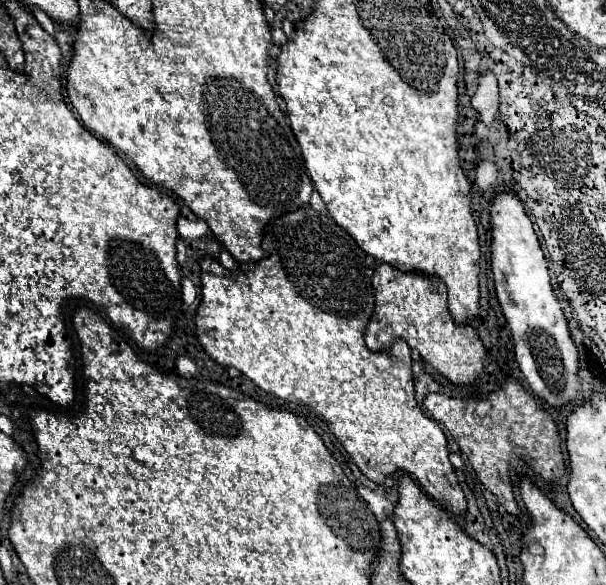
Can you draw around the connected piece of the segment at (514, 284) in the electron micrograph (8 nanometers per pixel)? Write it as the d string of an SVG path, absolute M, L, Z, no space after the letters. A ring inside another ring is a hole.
M513 191L495 195L489 207L491 219L491 271L495 295L509 323L519 369L539 399L561 407L579 397L577 347L569 335L567 319L549 283L545 255L539 247L533 223L527 217L521 199Z

